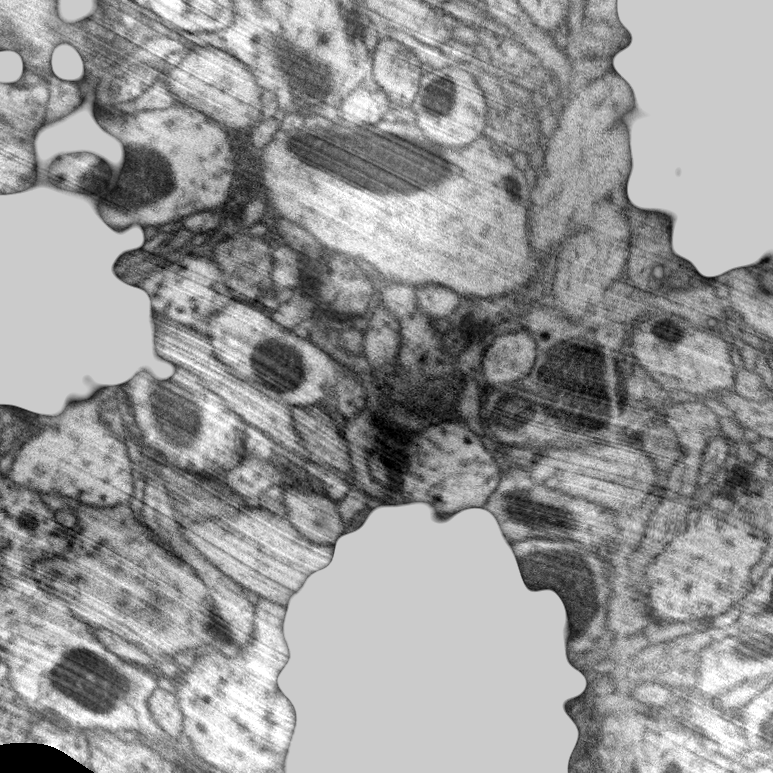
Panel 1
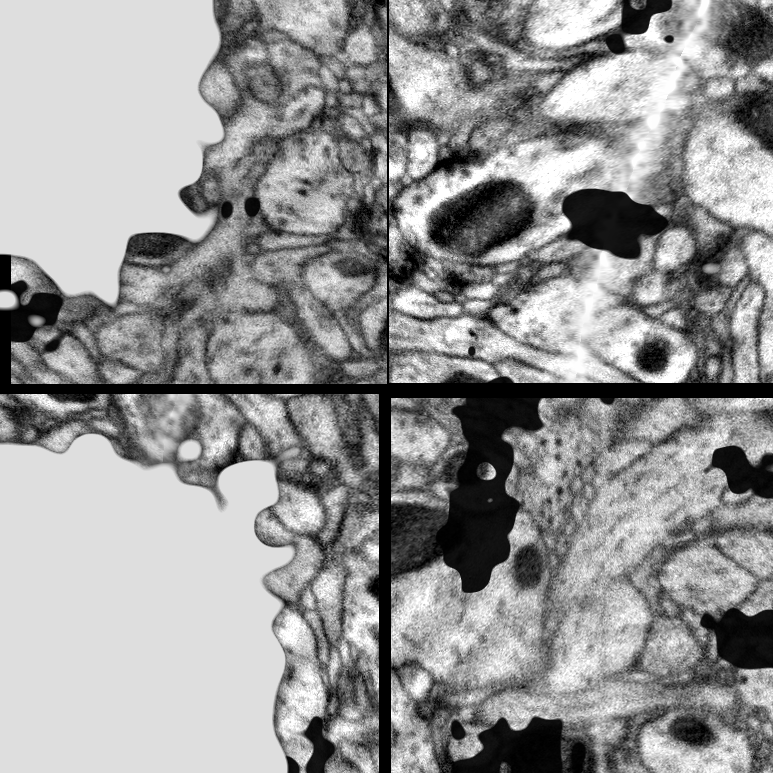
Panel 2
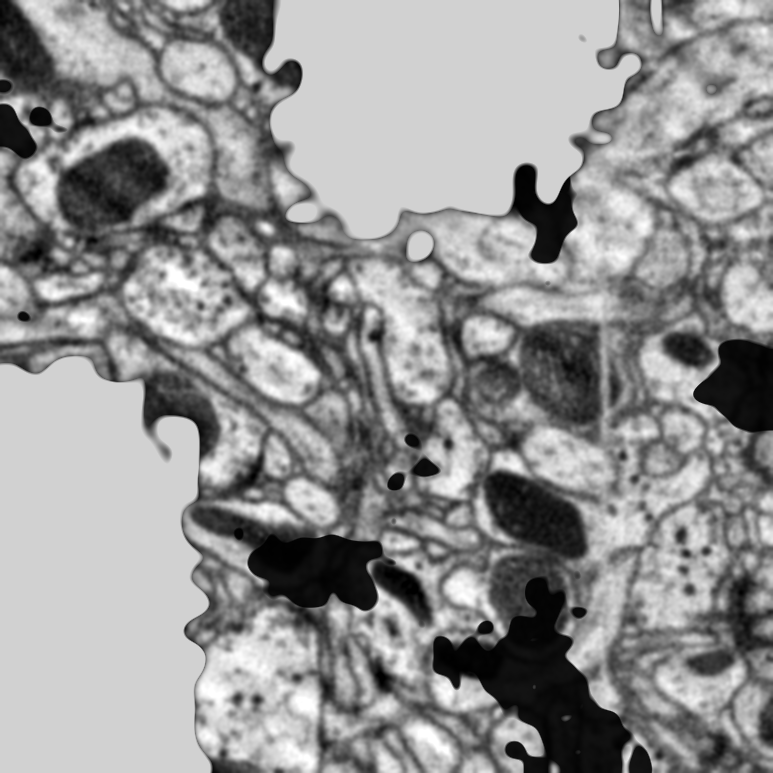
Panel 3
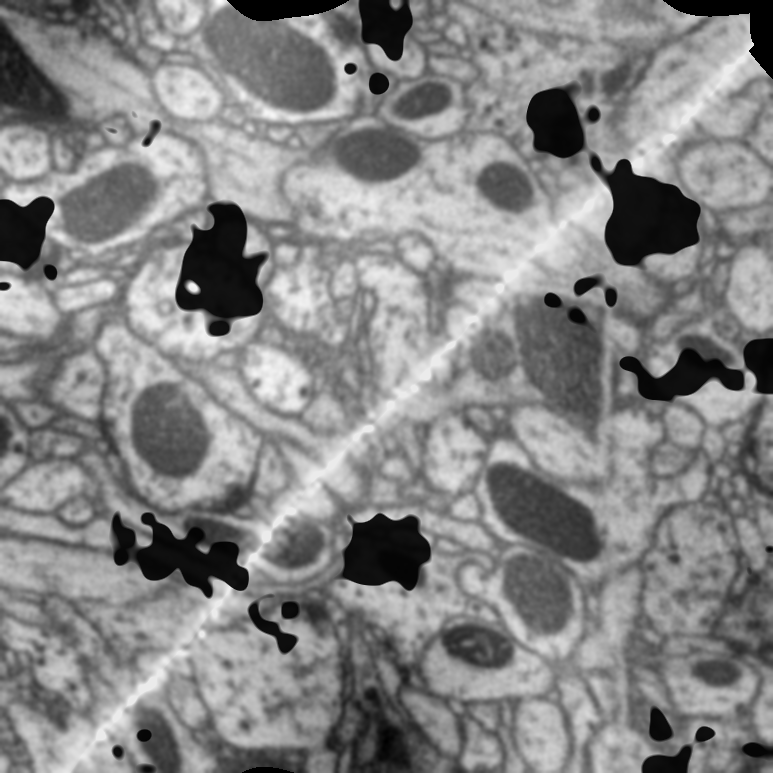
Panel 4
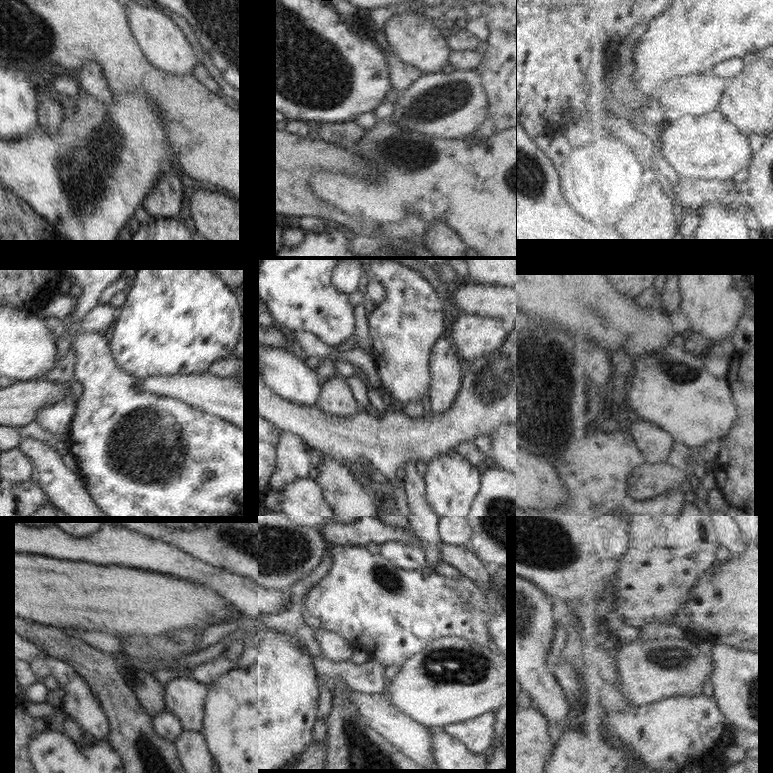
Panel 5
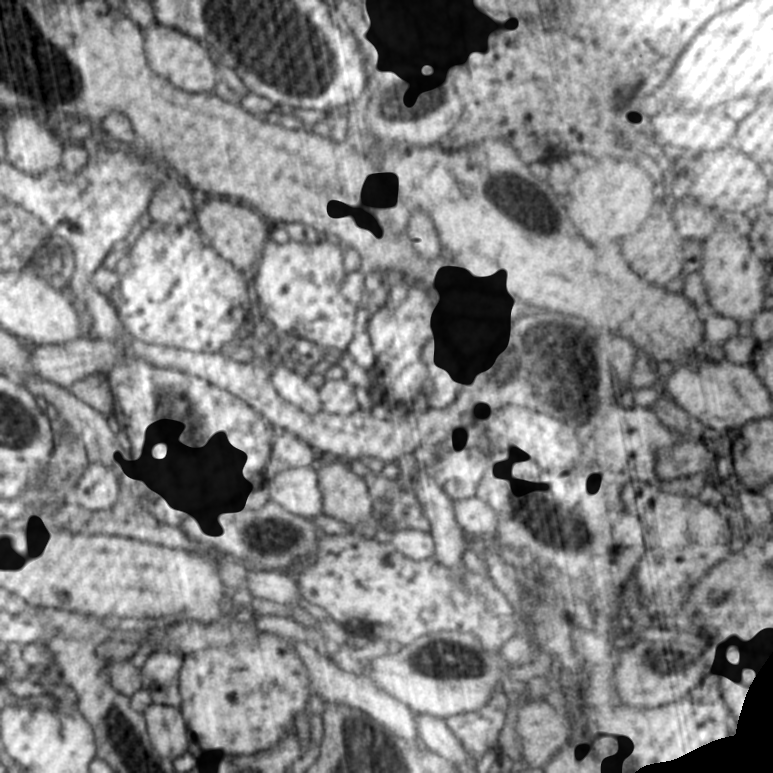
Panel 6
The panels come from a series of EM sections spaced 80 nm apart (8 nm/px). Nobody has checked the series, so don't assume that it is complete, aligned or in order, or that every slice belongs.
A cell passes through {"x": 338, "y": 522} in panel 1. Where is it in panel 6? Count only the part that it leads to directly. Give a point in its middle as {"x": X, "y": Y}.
{"x": 297, "y": 491}

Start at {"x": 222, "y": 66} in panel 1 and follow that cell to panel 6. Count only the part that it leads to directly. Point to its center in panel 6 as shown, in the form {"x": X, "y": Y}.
{"x": 170, "y": 53}

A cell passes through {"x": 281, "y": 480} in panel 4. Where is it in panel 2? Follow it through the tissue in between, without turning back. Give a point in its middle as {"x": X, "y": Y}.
{"x": 250, "y": 446}

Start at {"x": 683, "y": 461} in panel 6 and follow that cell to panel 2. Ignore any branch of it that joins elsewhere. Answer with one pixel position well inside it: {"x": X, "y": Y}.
{"x": 266, "y": 85}

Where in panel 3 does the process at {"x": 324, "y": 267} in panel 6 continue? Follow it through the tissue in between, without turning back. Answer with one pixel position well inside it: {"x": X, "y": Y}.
{"x": 287, "y": 302}

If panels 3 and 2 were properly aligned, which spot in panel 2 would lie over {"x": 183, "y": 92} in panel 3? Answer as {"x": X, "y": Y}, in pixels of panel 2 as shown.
{"x": 579, "y": 119}

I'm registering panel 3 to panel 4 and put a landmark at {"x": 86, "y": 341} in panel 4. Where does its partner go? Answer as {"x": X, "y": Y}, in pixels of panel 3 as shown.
{"x": 84, "y": 332}

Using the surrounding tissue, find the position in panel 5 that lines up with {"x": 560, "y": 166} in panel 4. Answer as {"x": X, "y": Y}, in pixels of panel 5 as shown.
{"x": 564, "y": 140}

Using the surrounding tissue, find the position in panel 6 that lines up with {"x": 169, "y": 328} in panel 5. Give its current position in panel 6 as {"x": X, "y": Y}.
{"x": 176, "y": 302}

